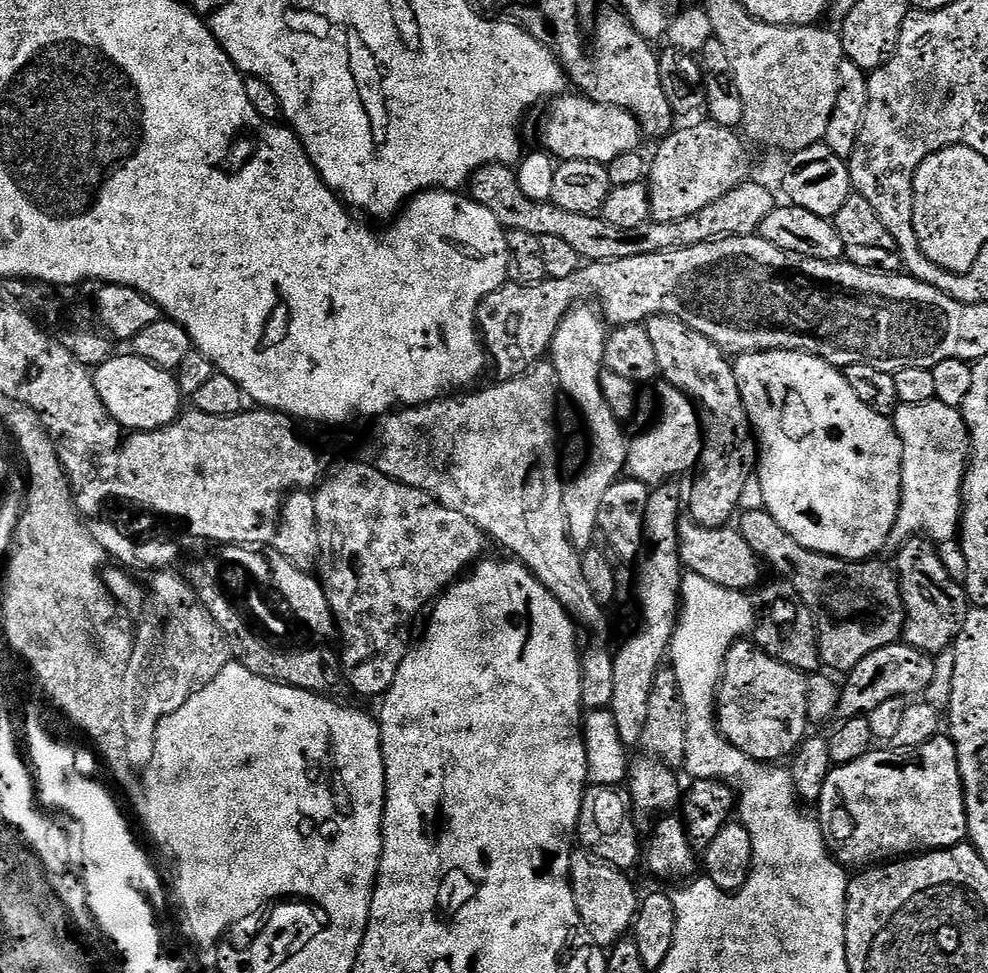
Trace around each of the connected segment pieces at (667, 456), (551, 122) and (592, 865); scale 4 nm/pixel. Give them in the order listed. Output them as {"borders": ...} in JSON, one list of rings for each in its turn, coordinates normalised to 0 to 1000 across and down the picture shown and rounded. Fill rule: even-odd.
{"borders":[[[[666,388],[657,392],[645,406],[645,422],[658,431],[662,439],[656,446],[650,446],[635,455],[635,471],[632,475],[633,490],[652,497],[652,489],[668,489],[674,495],[691,484],[699,486],[709,475],[713,461],[712,433],[703,412],[697,410],[688,399]],[[656,465],[656,469],[648,469]]],[[[568,97],[558,104],[559,115],[551,119],[547,127],[547,144],[550,155],[564,165],[592,164],[614,171],[626,158],[643,156],[649,151],[648,127],[634,113],[616,107],[606,107],[590,97]]],[[[587,874],[580,879],[577,890],[579,918],[583,928],[585,946],[592,950],[594,965],[604,974],[618,975],[620,970],[633,965],[641,957],[644,938],[648,936],[649,922],[635,904],[629,893],[603,883],[594,875]]]]}

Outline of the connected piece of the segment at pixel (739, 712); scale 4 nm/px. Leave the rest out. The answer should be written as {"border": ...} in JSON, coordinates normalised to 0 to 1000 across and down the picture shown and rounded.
{"border":[[[764,661],[742,663],[729,698],[725,738],[731,756],[753,772],[758,781],[789,783],[793,777],[801,778],[814,764],[820,748],[816,724],[815,692],[779,676]]]}

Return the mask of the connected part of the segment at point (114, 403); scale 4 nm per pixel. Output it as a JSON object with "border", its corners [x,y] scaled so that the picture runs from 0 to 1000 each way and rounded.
{"border":[[[115,364],[96,379],[97,400],[109,423],[122,439],[134,444],[151,444],[175,436],[183,427],[182,394],[171,379],[153,374],[137,364]]]}

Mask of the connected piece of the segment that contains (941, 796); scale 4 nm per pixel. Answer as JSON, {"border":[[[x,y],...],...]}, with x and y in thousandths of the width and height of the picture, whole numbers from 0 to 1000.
{"border":[[[952,754],[926,771],[898,772],[890,773],[890,771],[884,771],[859,785],[845,786],[832,810],[832,816],[828,823],[828,829],[830,829],[828,846],[830,852],[834,854],[834,864],[838,867],[838,875],[842,877],[846,887],[855,893],[873,894],[880,890],[890,890],[896,886],[902,886],[908,882],[918,882],[924,878],[948,876],[950,872],[964,872],[967,867],[977,866],[980,858],[980,838],[978,837],[978,824],[976,823],[976,805],[972,799],[972,784],[970,783],[968,768],[963,758]]]}

